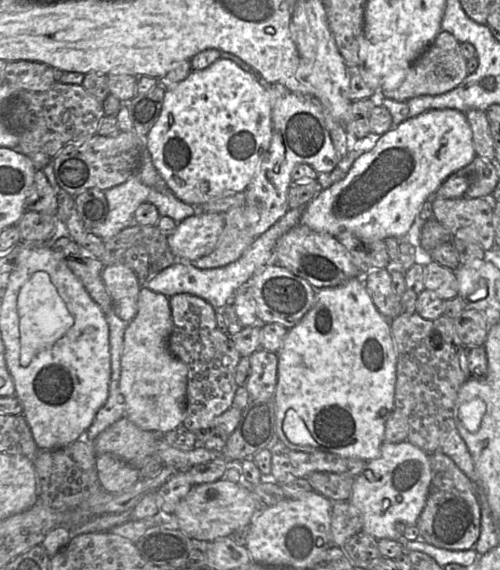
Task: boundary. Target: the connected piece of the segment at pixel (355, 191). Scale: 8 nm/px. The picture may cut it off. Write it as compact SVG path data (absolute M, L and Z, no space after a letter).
M455 109L425 111L385 132L370 151L356 158L342 180L322 189L303 206L299 223L333 237L342 231L350 231L366 238L384 241L394 237L399 240L413 226L421 205L434 196L448 176L470 164L475 157L472 131L464 112Z

